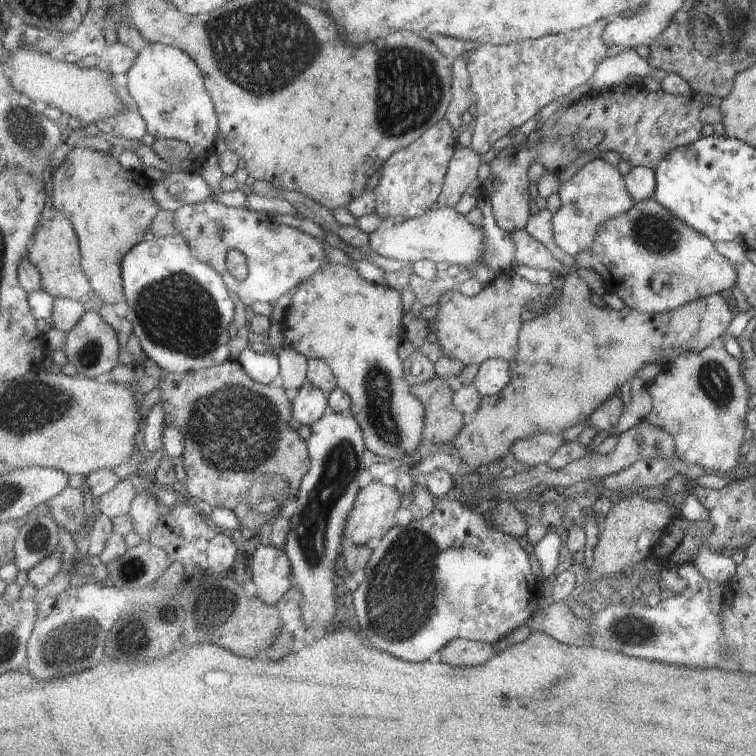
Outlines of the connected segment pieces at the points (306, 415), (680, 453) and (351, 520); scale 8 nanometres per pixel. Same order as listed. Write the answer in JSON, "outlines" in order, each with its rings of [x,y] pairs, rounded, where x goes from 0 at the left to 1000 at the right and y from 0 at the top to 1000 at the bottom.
{"outlines":[[[[409,503],[393,517],[386,533],[389,553],[401,563],[417,562],[431,545],[437,544],[434,524]]],[[[951,455],[921,467],[898,467],[893,474],[876,476],[874,491],[854,507],[862,529],[862,541],[854,550],[864,563],[877,567],[890,583],[894,606],[913,615],[925,615],[934,624],[967,630],[980,606],[983,570],[987,565],[989,513],[981,501],[980,481]]],[[[504,638],[476,647],[456,697],[458,714],[483,721],[491,712],[507,712],[522,698],[522,680],[532,669],[532,653]]]]}

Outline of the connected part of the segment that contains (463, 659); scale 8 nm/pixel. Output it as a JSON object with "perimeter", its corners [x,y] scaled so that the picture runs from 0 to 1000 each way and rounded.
{"perimeter":[[[604,845],[583,862],[583,873],[597,881],[634,881],[644,878],[655,865],[657,862],[649,852]]]}

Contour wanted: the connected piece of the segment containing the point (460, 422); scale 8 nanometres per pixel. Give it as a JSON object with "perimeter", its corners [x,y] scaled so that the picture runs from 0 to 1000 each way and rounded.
{"perimeter":[[[577,497],[560,508],[546,509],[545,520],[563,540],[561,585],[566,589],[599,587],[619,553],[601,536],[601,517],[591,501]]]}

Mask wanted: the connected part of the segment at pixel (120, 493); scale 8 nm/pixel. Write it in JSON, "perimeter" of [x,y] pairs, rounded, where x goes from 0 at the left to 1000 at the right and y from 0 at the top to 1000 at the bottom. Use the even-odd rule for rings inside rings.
{"perimeter":[[[163,635],[157,640],[132,657],[130,677],[132,683],[146,689],[148,685],[160,681],[171,681],[175,673],[176,661],[184,649],[171,636]]]}

